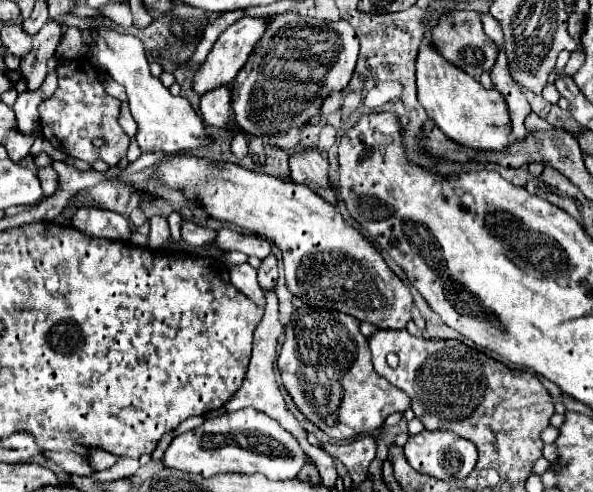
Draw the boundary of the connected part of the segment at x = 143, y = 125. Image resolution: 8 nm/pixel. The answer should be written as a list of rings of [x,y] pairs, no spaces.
[[[93,27],[91,29],[91,45],[87,49],[87,57],[95,69],[107,71],[117,83],[123,83],[129,97],[129,107],[133,113],[133,119],[137,121],[137,145],[141,153],[175,153],[179,149],[195,149],[195,147],[207,147],[211,141],[205,139],[205,123],[201,117],[193,111],[189,101],[185,97],[173,97],[163,83],[151,75],[147,51],[139,37],[117,33],[113,29],[105,27]]]

